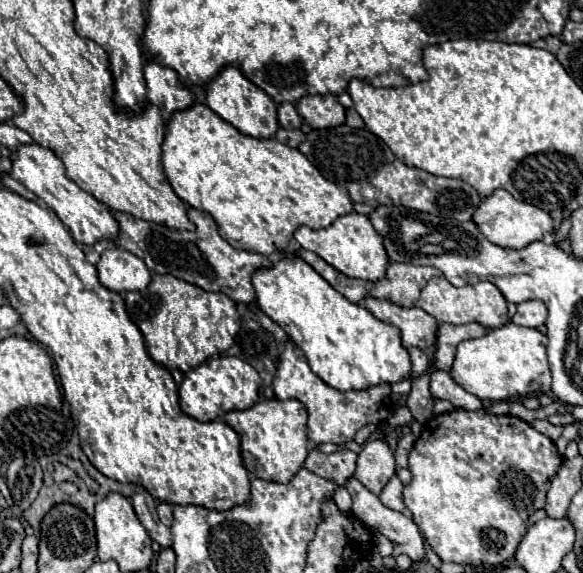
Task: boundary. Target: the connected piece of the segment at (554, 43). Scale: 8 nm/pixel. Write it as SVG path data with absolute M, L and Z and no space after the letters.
M544 37L544 39L538 39L538 41L534 41L532 43L534 47L544 47L546 51L550 51L550 53L558 53L558 49L560 49L560 45L562 45L562 41L560 41L560 37Z

